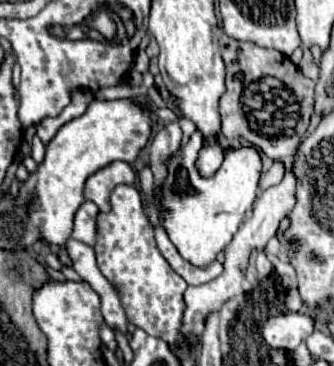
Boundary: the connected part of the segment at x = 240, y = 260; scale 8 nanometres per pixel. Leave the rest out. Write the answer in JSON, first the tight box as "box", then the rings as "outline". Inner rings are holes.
{"box":[182,169,296,337],"outline":[[[288,169],[282,183],[276,185],[276,187],[270,187],[266,191],[262,191],[260,199],[256,199],[254,203],[254,209],[252,209],[252,217],[244,217],[244,223],[240,225],[238,233],[234,235],[232,243],[226,247],[226,261],[224,261],[224,271],[220,277],[216,277],[214,281],[210,283],[204,283],[200,287],[188,287],[186,293],[184,293],[184,301],[186,301],[186,311],[184,311],[184,325],[182,325],[182,333],[186,337],[200,337],[202,329],[204,329],[204,319],[210,311],[220,311],[224,303],[236,299],[240,293],[242,293],[242,285],[246,281],[246,265],[248,265],[248,255],[252,249],[262,249],[266,247],[268,239],[274,237],[274,233],[278,231],[278,225],[280,225],[280,219],[284,219],[294,203],[296,203],[296,197],[294,197],[294,187],[296,187],[296,179],[292,175],[292,171]]]}

